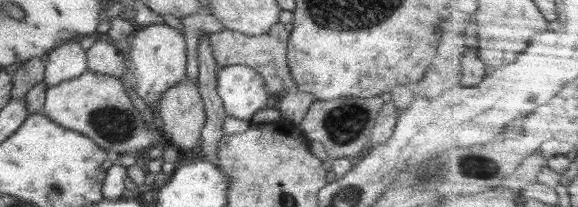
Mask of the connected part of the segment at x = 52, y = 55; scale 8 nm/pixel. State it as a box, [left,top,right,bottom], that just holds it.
[43,38,87,87]

